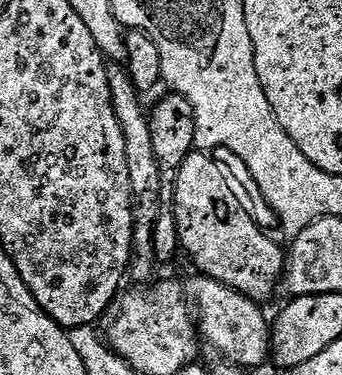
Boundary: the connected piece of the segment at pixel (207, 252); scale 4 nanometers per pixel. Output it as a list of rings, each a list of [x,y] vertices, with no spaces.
[[[205,152],[189,154],[187,160],[183,160],[183,168],[179,168],[177,177],[172,183],[171,194],[172,190],[171,209],[177,221],[181,250],[189,253],[190,260],[201,269],[198,271],[206,278],[213,278],[216,282],[230,286],[232,290],[238,290],[240,294],[245,294],[258,304],[265,304],[272,296],[273,289],[282,281],[287,265],[286,251],[280,250],[272,242],[273,238],[251,220],[239,200],[235,200],[228,180],[223,178],[223,173],[212,156]]]

